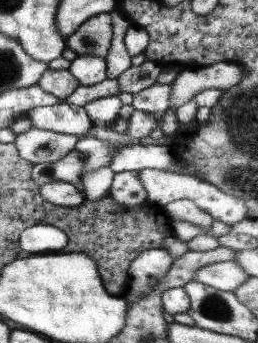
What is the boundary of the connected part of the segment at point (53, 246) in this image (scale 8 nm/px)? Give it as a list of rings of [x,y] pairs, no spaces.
[[[33,225],[21,232],[19,247],[29,255],[58,253],[65,249],[67,235],[53,225]]]

